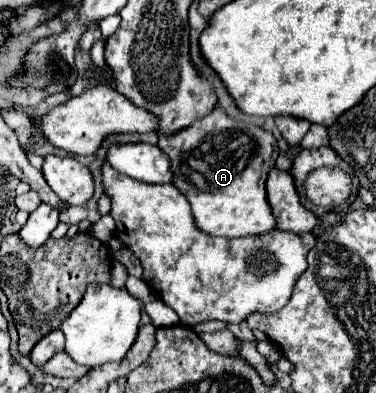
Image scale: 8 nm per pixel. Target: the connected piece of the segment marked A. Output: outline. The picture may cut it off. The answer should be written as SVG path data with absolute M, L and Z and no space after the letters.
M215 106L211 114L203 116L203 120L195 120L191 128L183 128L183 132L175 132L171 136L159 136L157 146L169 156L171 170L173 170L173 184L179 190L187 190L185 196L191 204L195 224L199 230L213 234L213 236L255 236L265 234L275 228L275 216L271 216L271 208L267 204L267 188L265 188L265 174L269 174L273 166L273 148L277 148L275 136L255 124L241 122L229 116L221 106Z

